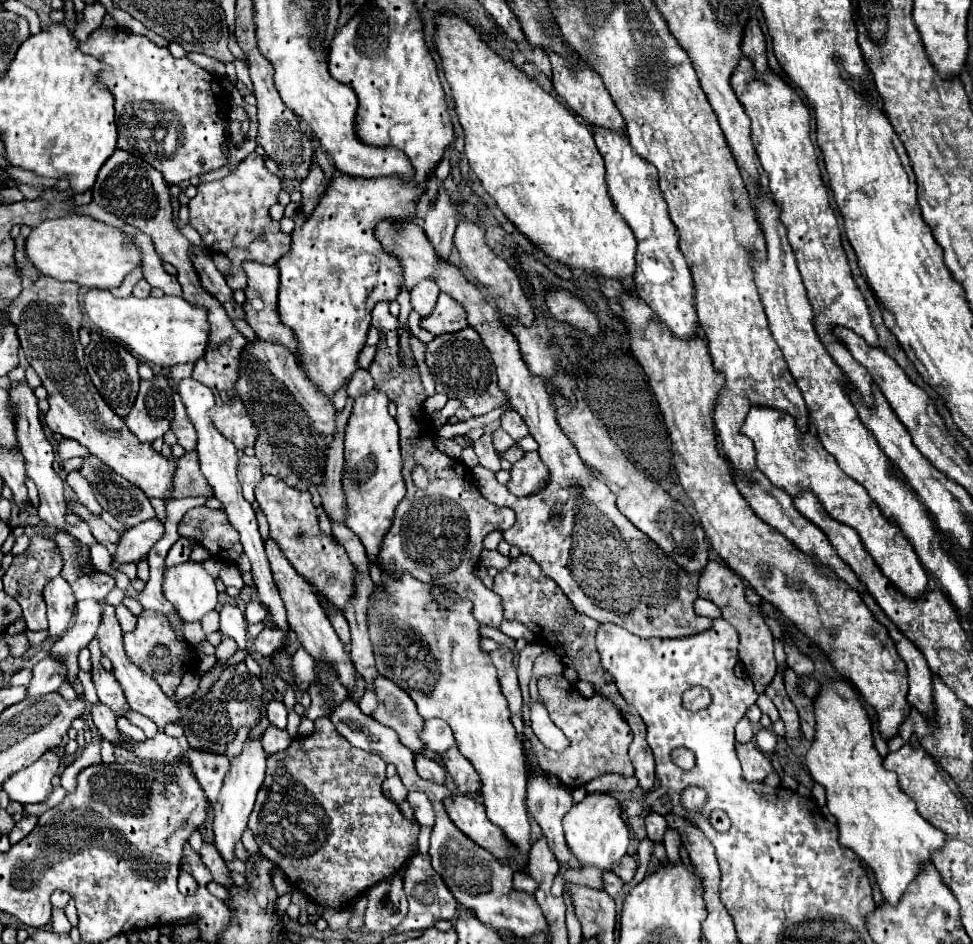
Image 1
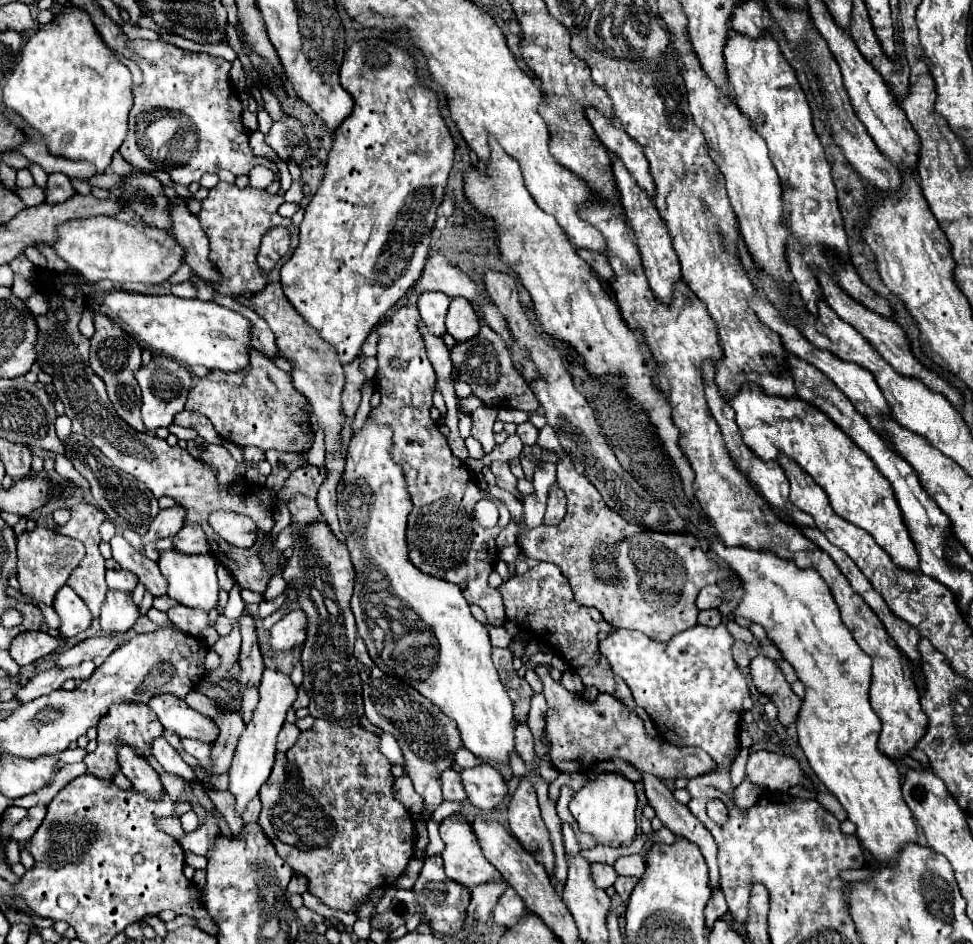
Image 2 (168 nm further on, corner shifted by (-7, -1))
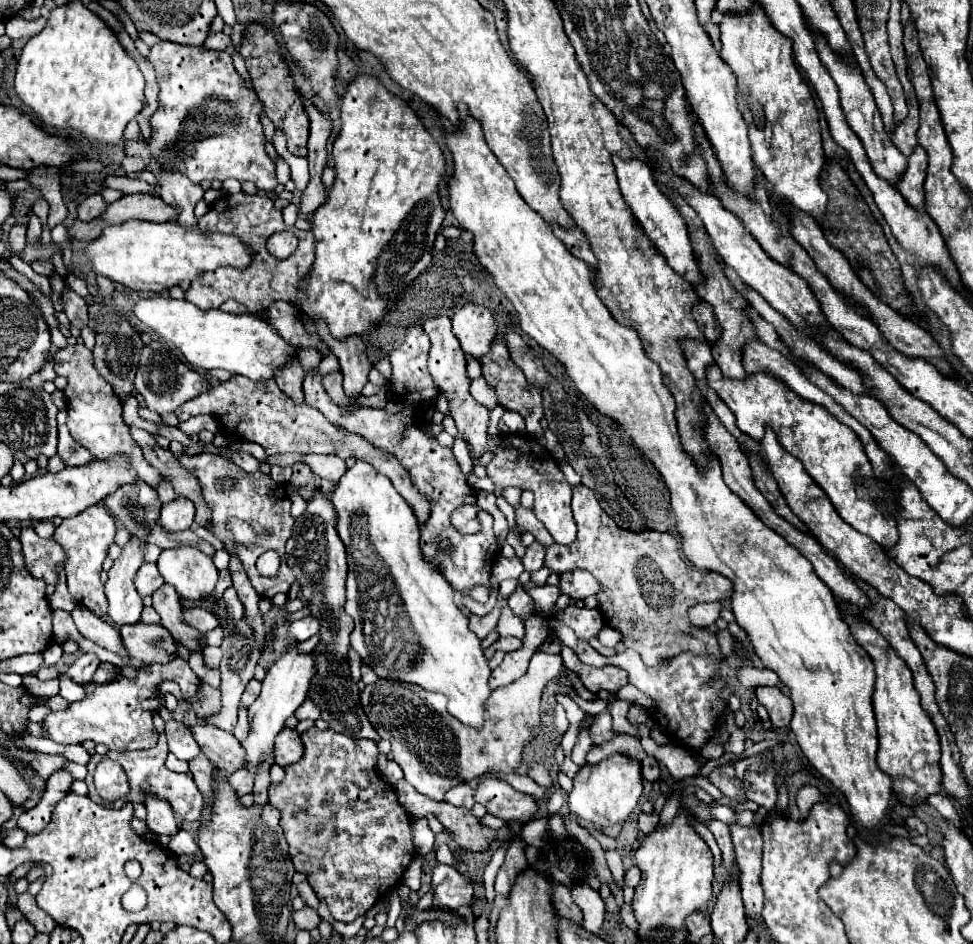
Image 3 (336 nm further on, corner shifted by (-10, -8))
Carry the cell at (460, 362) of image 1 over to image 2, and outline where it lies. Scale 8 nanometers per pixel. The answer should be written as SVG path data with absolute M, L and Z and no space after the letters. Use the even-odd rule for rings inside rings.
M483 326L473 340L459 342L451 350L451 360L453 360L453 366L459 368L459 380L467 382L473 388L473 394L483 400L483 404L501 406L507 398L507 408L517 408L527 412L535 412L539 408L537 398L533 396L531 388L515 368L507 346L503 344L503 340L499 340L499 336L495 336L495 332L491 332L491 328Z

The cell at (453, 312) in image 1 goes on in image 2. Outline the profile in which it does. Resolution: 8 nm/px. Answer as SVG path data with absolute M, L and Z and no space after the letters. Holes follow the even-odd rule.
M453 298L449 304L449 312L447 312L447 332L457 340L471 340L473 336L479 334L481 322L477 312L471 308L469 300L463 298Z

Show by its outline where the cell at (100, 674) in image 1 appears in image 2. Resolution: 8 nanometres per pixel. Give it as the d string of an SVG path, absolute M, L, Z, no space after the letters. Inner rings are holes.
M115 704L111 708L111 712L107 716L101 718L99 726L97 726L97 750L85 756L85 764L87 764L87 772L93 776L103 776L103 782L113 782L115 774L119 772L119 762L117 762L117 746L119 744L127 744L135 750L135 754L139 754L141 758L149 758L151 756L151 744L155 738L163 736L165 728L159 724L159 720L155 720L155 714L151 712L151 708L147 708L145 704Z

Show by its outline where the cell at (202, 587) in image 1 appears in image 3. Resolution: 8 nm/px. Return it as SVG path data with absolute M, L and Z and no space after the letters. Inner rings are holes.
M196 547L162 551L156 565L164 581L186 599L208 597L218 583L218 569L212 559Z

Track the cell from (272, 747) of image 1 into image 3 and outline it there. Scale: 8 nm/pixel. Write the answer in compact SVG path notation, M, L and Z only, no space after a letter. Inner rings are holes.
M282 729L278 739L276 739L276 749L274 749L274 759L280 767L288 767L292 763L296 763L304 753L300 735L296 733L296 729Z

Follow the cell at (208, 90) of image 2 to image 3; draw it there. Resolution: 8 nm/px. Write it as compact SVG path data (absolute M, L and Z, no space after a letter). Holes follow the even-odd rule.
M162 41L160 45L154 45L150 49L150 55L146 59L154 65L156 81L160 85L158 109L148 119L152 129L150 137L144 137L140 133L138 139L128 139L124 145L124 153L130 157L140 157L146 169L150 169L152 161L156 161L162 171L184 173L192 183L200 183L204 179L226 181L232 177L238 181L252 181L262 191L274 191L278 185L276 167L264 151L264 133L258 119L262 113L262 103L258 101L256 93L250 91L248 83L236 73L232 57L224 51L208 51L202 47ZM208 99L218 99L218 111L202 107Z

